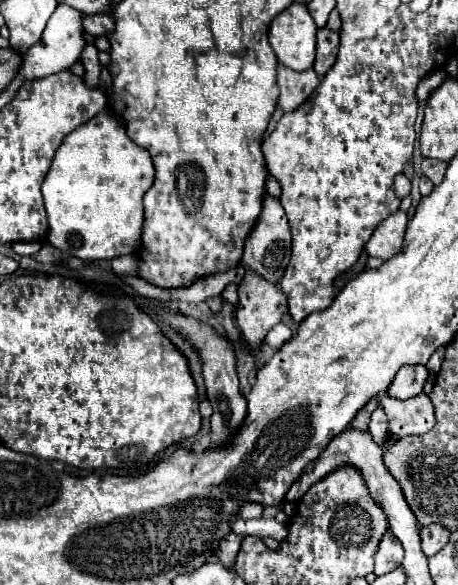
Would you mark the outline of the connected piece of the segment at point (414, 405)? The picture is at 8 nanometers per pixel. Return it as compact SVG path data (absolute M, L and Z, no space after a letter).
M419 393L409 401L399 401L383 395L379 397L379 405L385 409L389 419L389 433L393 439L405 435L423 435L431 431L436 423L433 405L425 393Z

